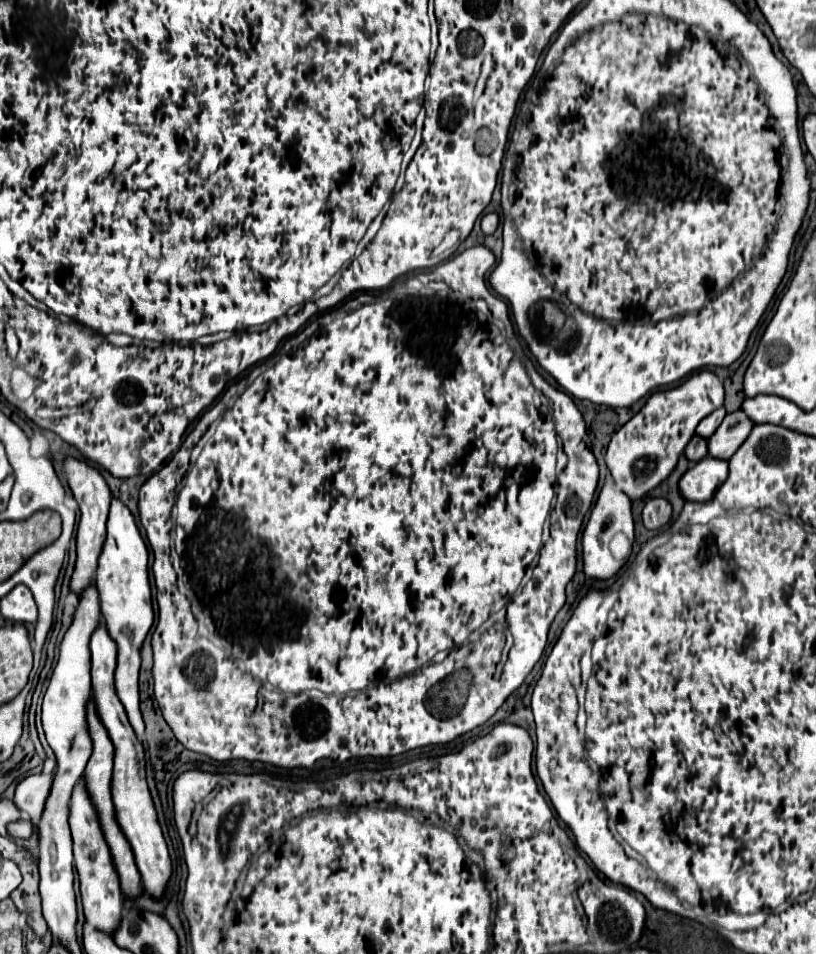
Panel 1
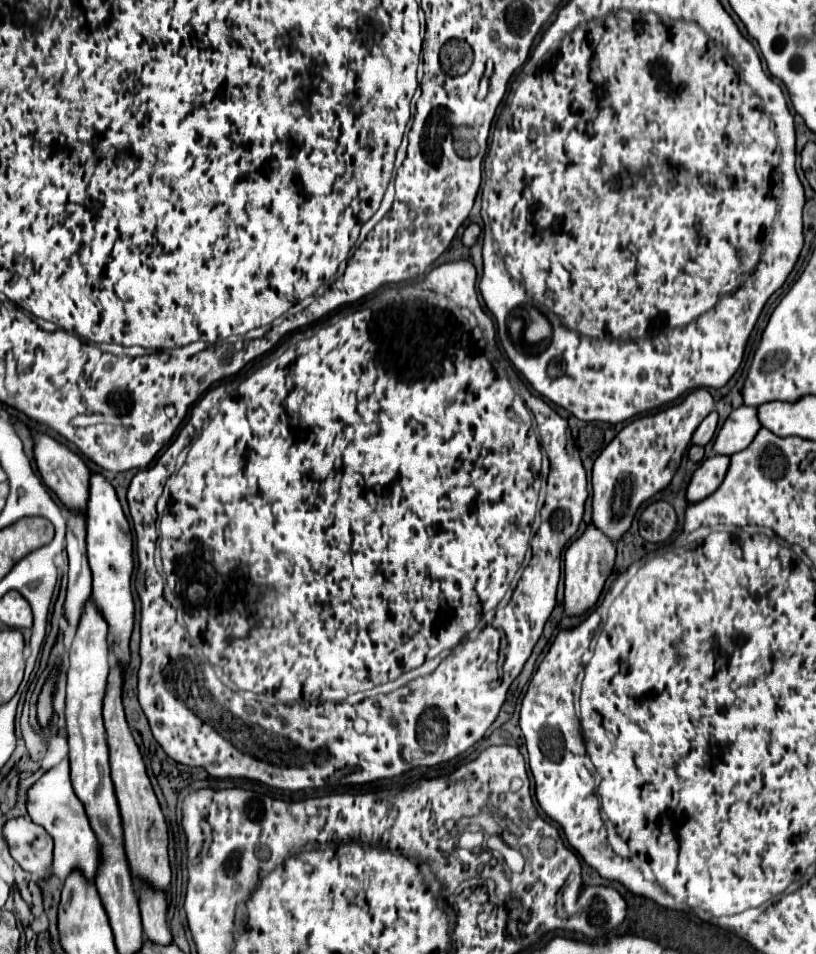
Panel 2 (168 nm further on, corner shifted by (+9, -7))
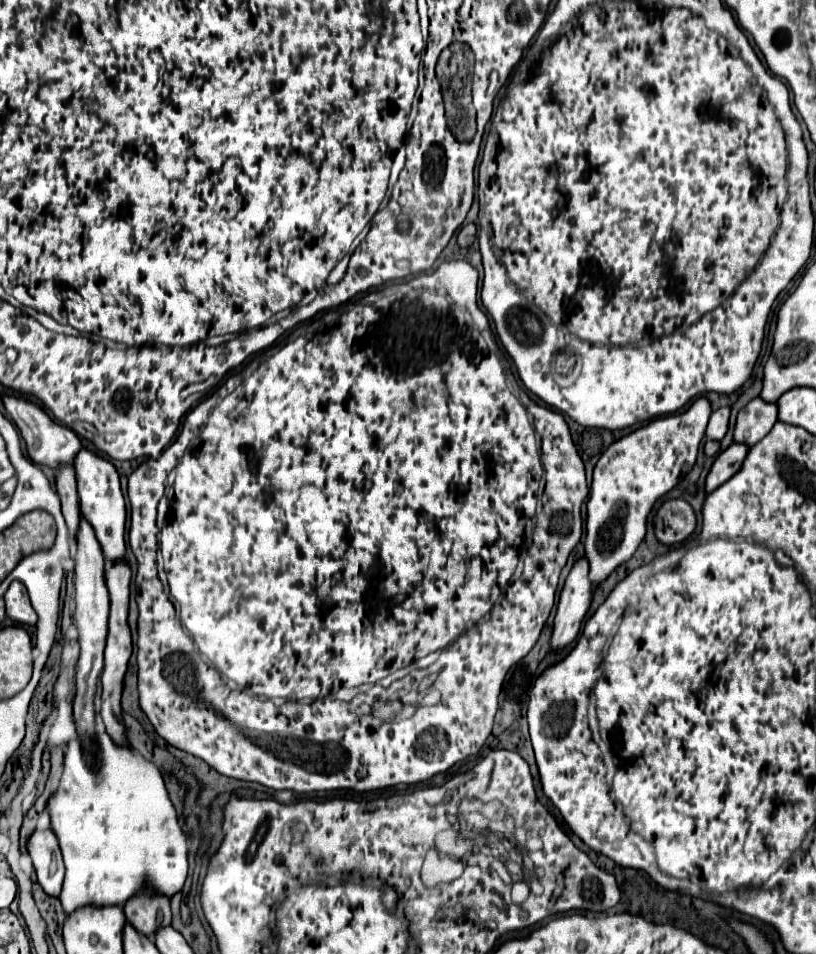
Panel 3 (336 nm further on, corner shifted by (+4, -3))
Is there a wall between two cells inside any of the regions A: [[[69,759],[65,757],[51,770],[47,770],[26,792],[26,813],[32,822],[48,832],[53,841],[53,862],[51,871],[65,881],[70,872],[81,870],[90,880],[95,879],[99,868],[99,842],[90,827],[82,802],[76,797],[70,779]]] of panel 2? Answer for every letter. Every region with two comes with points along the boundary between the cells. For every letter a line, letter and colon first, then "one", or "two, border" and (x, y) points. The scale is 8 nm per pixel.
A: one

